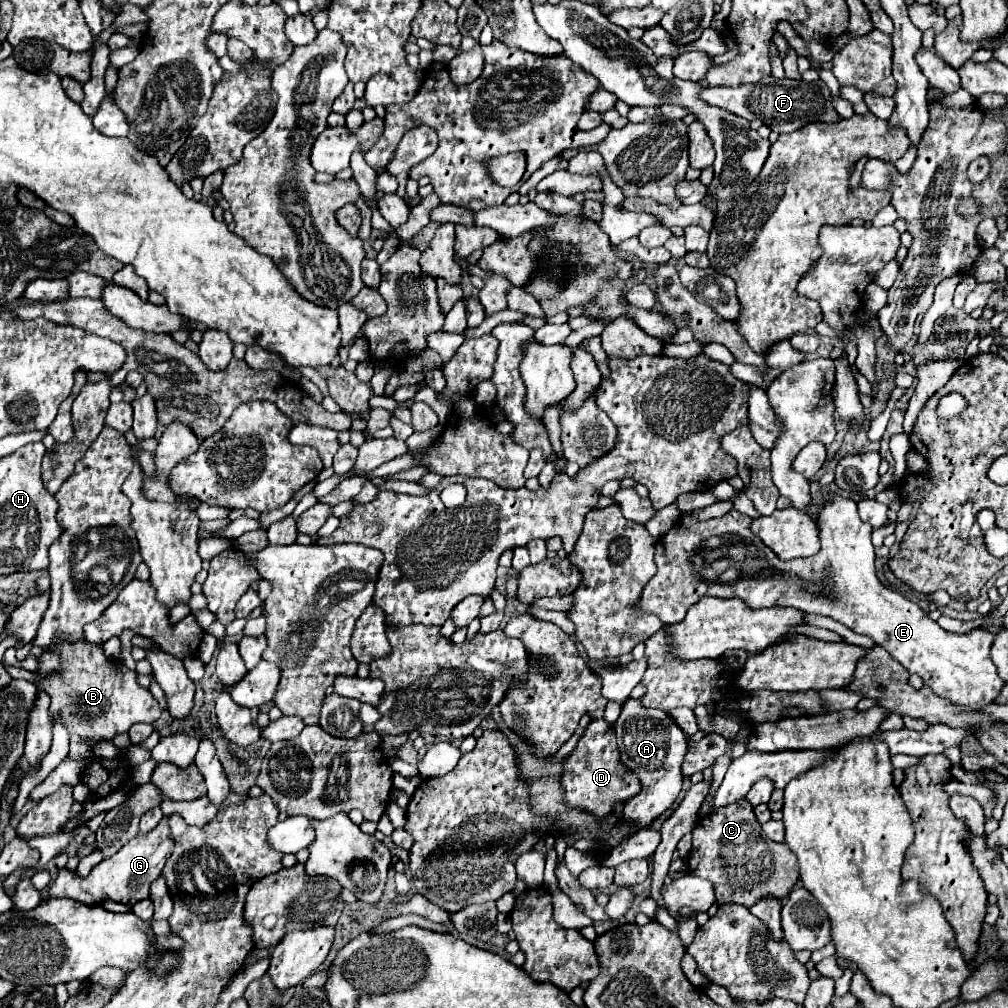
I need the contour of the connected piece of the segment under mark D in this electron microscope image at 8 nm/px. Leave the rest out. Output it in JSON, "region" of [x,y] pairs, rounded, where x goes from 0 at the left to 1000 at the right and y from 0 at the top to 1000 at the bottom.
{"region":[[[586,714],[580,728],[576,730],[572,742],[559,758],[559,784],[563,786],[563,796],[570,802],[578,802],[592,812],[606,808],[612,794],[624,794],[634,786],[634,774],[614,756],[614,744],[610,736],[608,720],[600,714]]]}

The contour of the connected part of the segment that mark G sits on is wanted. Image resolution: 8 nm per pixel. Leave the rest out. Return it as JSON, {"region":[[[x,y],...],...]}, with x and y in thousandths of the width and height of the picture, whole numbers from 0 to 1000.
{"region":[[[162,812],[160,817],[156,817],[156,821],[152,825],[148,825],[146,829],[136,827],[114,849],[100,853],[84,871],[78,869],[76,863],[68,863],[64,859],[66,849],[59,847],[55,851],[59,865],[57,865],[57,871],[47,881],[47,889],[49,891],[70,891],[70,893],[76,893],[76,895],[88,897],[88,899],[100,897],[102,893],[108,891],[108,893],[132,899],[136,893],[148,891],[148,881],[160,869],[160,863],[162,863],[164,853],[170,847],[170,843],[172,843],[172,833],[168,833],[166,812]]]}

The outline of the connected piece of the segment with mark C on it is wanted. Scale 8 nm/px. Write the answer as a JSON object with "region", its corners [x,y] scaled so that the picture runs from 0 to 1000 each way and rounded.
{"region":[[[739,792],[707,806],[689,819],[682,861],[684,867],[699,871],[707,877],[713,899],[721,897],[723,893],[745,901],[763,889],[777,893],[793,873],[793,865],[789,865],[789,849],[783,845],[783,841],[779,841],[779,837],[767,835],[759,829],[747,808],[747,800]]]}

